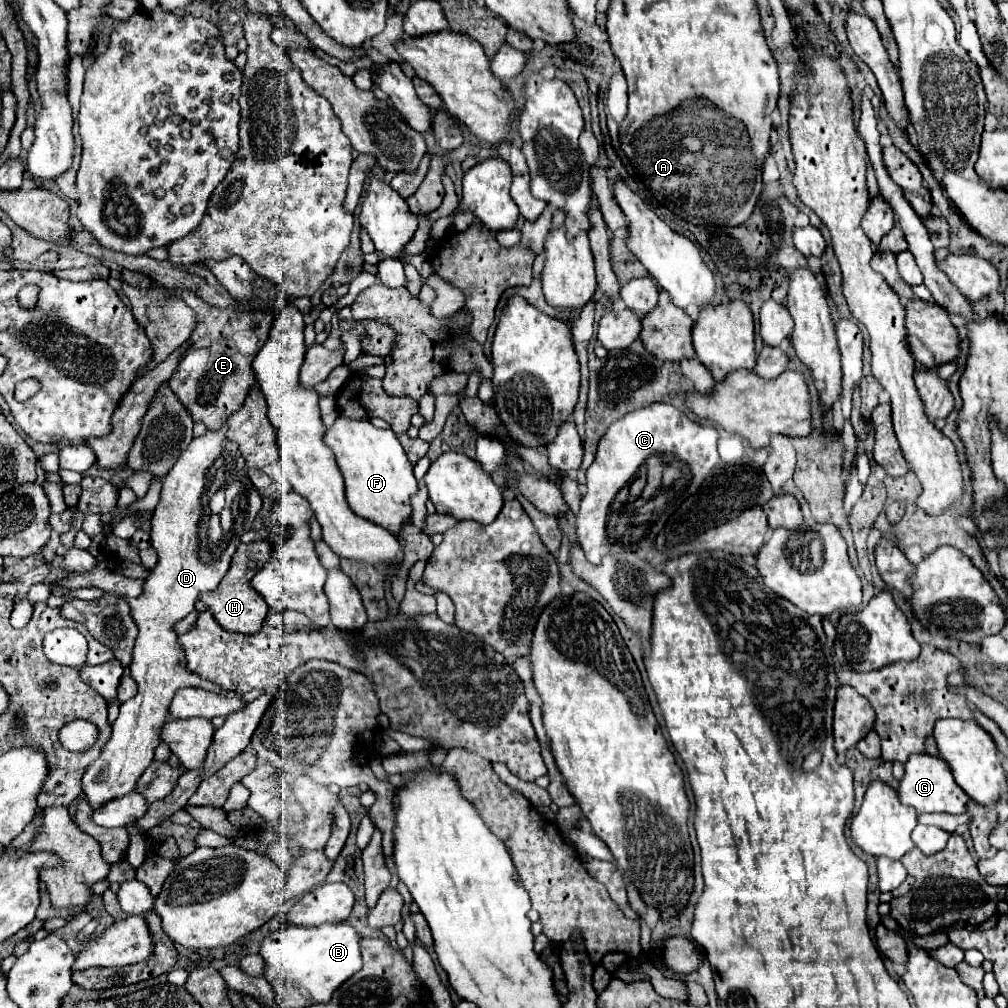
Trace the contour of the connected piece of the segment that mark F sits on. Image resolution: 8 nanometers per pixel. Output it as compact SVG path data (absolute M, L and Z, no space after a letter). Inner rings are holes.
M338 417L330 431L326 431L324 441L334 451L336 463L344 475L350 509L390 533L400 535L404 523L412 517L410 499L418 493L418 481L396 435L390 429L376 429L370 421Z

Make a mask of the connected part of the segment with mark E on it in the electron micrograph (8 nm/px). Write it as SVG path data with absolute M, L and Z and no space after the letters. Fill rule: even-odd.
M178 289L172 293L184 299L188 307L196 311L198 327L190 337L192 347L180 359L174 375L170 377L170 389L178 397L178 401L190 411L194 421L202 421L208 431L216 431L224 425L224 419L228 415L242 407L250 387L254 385L252 361L266 343L274 313L258 311L256 317L256 313L246 307L246 303L228 309L218 309L204 303L192 291Z

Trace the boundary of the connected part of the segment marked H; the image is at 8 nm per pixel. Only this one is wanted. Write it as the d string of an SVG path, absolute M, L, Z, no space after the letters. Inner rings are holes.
M258 539L256 543L248 543L248 545L240 543L234 557L232 557L230 569L224 575L224 579L220 581L218 589L212 591L212 593L204 593L200 597L200 601L212 611L212 617L218 621L218 625L222 625L222 629L226 629L230 633L244 633L244 635L252 635L252 633L260 631L260 627L266 619L266 613L268 613L268 605L250 587L250 577L254 575L252 565L262 567L264 561L268 561L270 553L272 553L272 543L268 539Z

